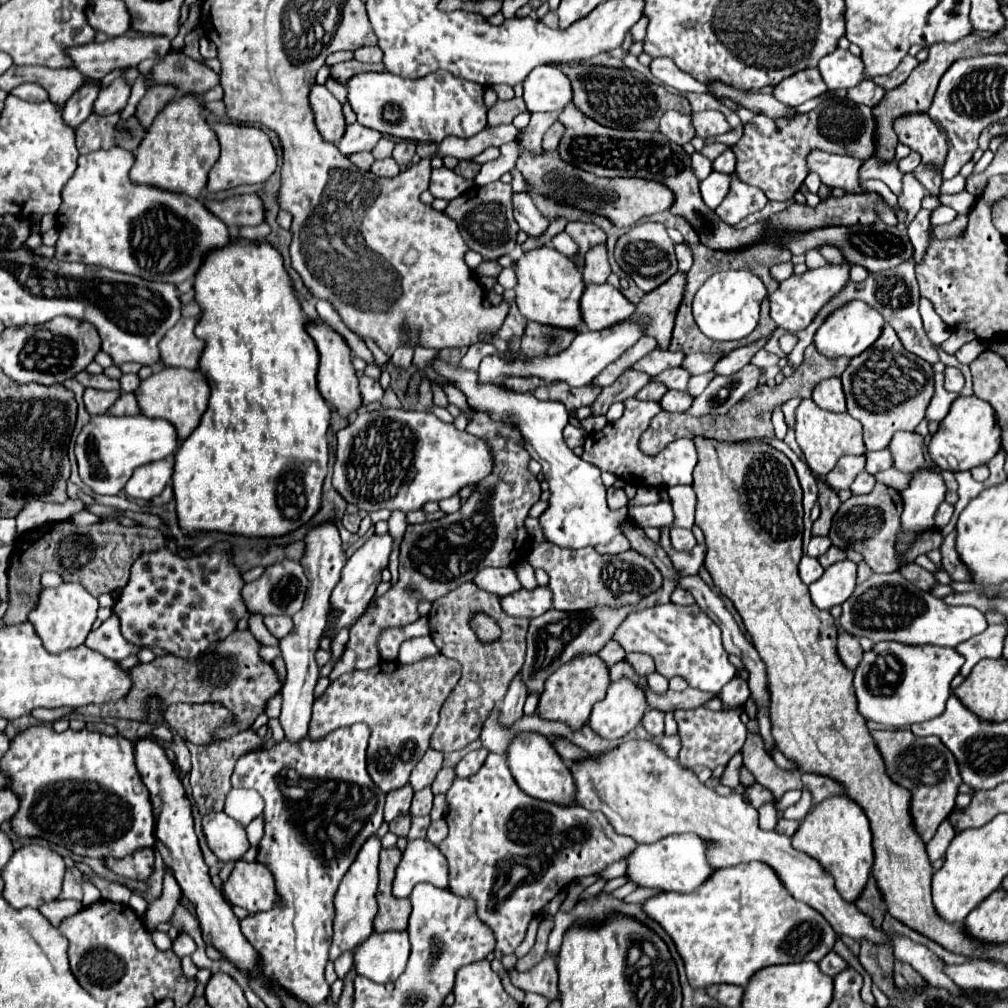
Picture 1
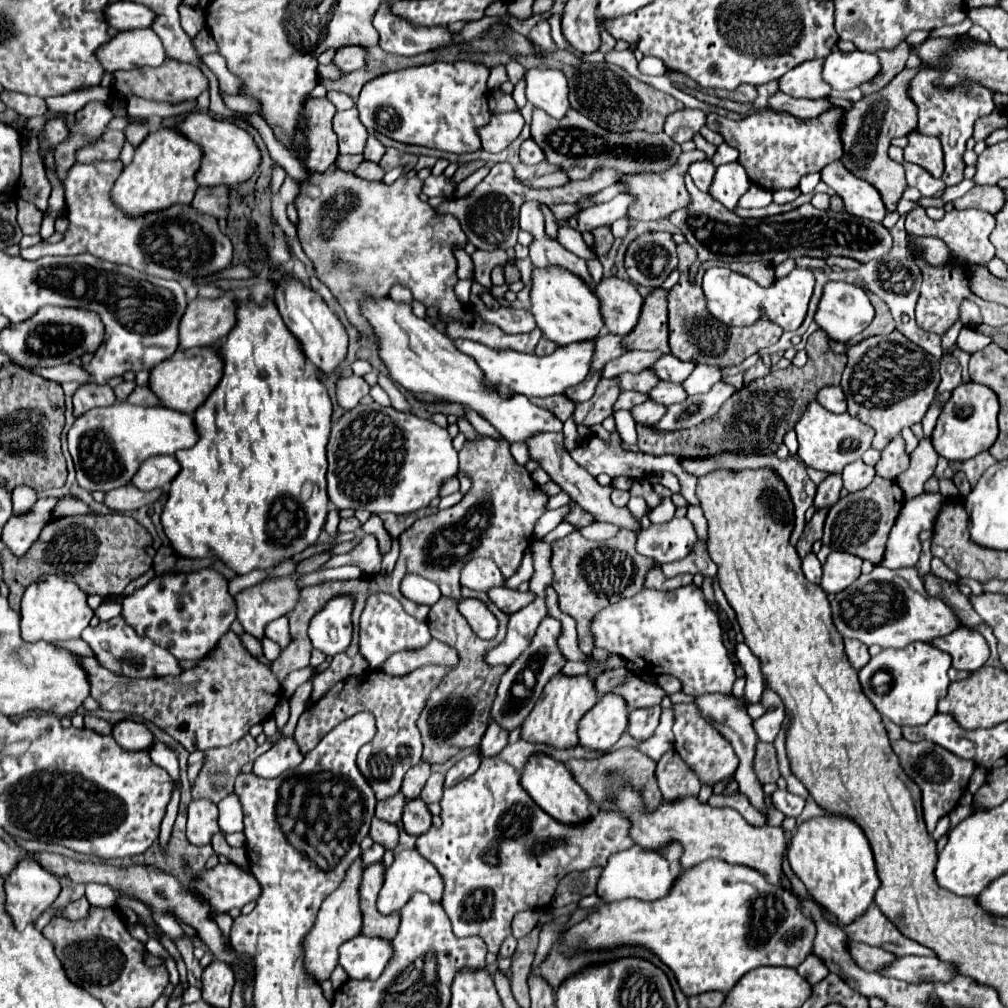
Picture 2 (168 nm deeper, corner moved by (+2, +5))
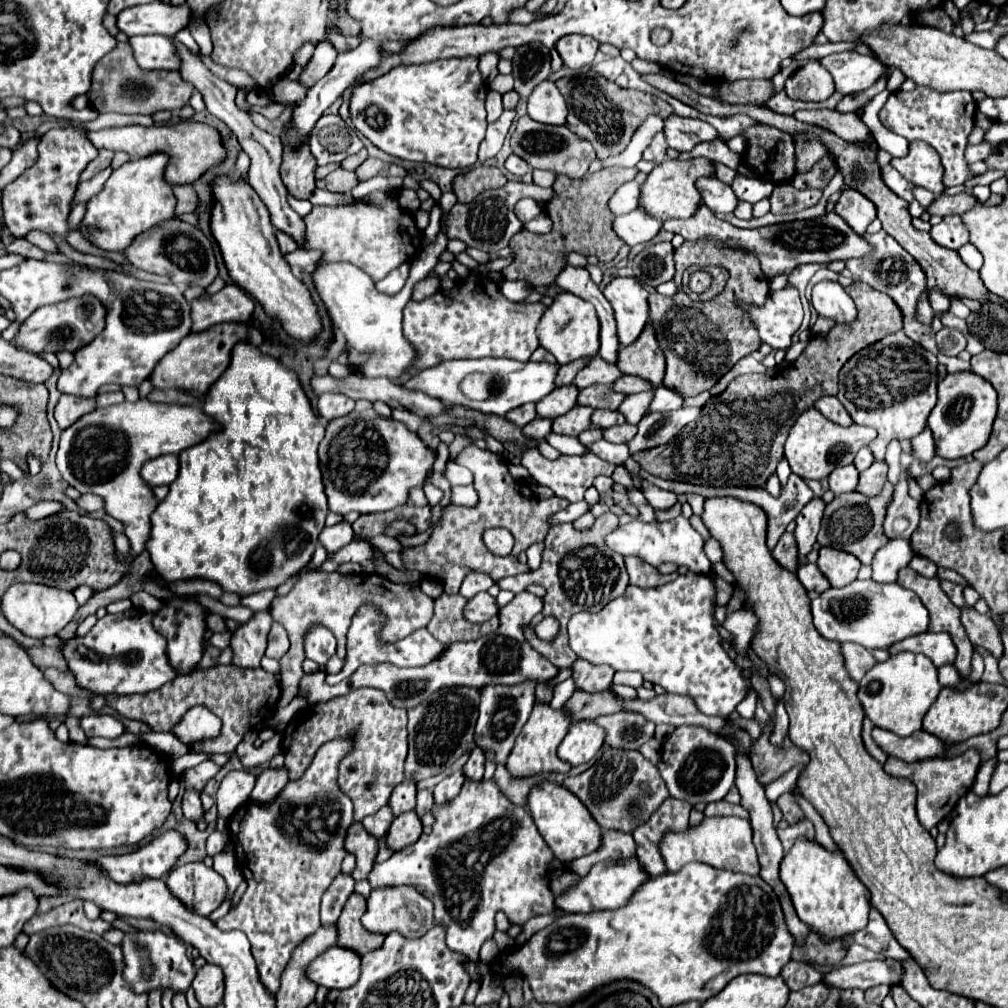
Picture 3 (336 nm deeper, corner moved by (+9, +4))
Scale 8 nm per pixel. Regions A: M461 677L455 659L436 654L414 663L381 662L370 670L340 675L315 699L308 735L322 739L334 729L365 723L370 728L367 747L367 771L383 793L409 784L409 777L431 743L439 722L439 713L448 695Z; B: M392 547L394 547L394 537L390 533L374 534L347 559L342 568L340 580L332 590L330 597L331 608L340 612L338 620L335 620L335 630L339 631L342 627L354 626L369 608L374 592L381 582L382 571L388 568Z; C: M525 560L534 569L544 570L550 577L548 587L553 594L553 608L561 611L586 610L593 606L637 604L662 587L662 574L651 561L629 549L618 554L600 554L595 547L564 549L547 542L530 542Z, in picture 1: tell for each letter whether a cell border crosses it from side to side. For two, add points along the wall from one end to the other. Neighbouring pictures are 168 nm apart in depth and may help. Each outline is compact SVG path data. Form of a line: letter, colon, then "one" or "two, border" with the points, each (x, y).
A: one
B: one
C: one

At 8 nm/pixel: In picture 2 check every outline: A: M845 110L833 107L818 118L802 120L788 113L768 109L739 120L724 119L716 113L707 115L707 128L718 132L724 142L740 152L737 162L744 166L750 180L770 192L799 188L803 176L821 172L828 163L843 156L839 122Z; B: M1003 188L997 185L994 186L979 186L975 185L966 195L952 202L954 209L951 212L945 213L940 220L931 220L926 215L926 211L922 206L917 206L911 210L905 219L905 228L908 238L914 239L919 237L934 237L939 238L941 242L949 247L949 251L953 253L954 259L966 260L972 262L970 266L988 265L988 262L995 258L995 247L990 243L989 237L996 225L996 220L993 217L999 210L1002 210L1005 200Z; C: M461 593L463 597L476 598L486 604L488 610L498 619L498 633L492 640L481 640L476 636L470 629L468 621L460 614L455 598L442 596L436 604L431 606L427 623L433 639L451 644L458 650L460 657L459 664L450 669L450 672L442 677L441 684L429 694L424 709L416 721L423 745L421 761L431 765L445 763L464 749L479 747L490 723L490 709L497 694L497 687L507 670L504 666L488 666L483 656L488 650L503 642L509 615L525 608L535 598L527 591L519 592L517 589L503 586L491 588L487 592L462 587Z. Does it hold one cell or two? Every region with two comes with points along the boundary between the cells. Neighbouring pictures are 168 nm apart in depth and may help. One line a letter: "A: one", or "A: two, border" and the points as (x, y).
A: one
B: two, border (954, 209), (979, 208), (992, 215)
C: two, border (487, 592), (487, 597), (508, 615)

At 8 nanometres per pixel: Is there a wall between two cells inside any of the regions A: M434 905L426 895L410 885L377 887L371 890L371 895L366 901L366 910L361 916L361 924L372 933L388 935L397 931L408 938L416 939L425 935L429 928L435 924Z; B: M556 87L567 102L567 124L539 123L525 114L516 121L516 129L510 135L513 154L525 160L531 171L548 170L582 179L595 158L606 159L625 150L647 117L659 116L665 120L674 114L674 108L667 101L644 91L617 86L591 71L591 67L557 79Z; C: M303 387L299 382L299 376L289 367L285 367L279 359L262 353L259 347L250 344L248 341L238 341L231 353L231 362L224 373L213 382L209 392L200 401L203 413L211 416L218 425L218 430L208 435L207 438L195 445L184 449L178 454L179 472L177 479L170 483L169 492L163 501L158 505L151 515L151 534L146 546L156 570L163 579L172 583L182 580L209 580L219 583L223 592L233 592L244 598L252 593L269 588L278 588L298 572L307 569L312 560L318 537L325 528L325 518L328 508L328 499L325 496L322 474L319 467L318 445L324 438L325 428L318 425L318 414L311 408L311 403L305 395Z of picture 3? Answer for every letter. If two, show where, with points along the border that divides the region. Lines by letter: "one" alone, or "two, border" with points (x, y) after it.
A: one
B: two, border (566, 125), (592, 144), (596, 157)
C: one

